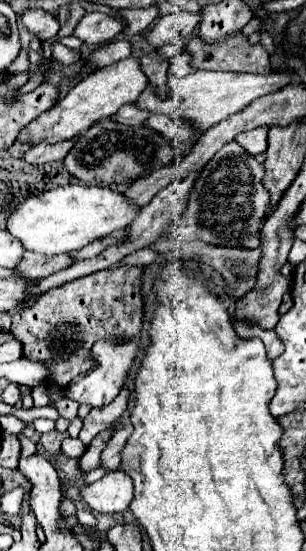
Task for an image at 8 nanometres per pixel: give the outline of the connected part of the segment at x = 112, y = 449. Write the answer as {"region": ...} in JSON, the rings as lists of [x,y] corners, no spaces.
{"region":[[[125,424],[121,426],[113,438],[109,440],[107,448],[103,450],[103,460],[101,460],[101,466],[103,468],[109,468],[109,470],[117,470],[119,468],[119,462],[121,462],[121,452],[123,452],[123,446],[127,444],[127,438],[133,434],[133,424]]]}

